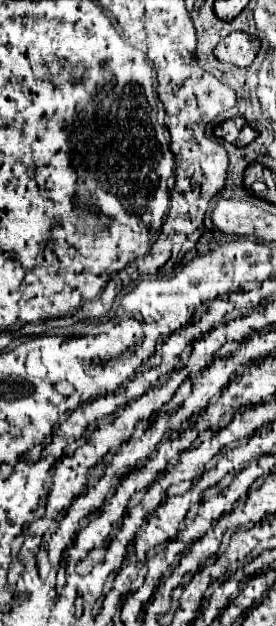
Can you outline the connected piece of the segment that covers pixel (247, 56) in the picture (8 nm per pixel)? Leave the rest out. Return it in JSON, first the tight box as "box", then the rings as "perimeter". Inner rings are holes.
{"box":[214,32,260,68],"perimeter":[[[232,32],[216,46],[214,54],[222,62],[232,62],[236,66],[248,68],[260,50],[260,38],[246,32]]]}

